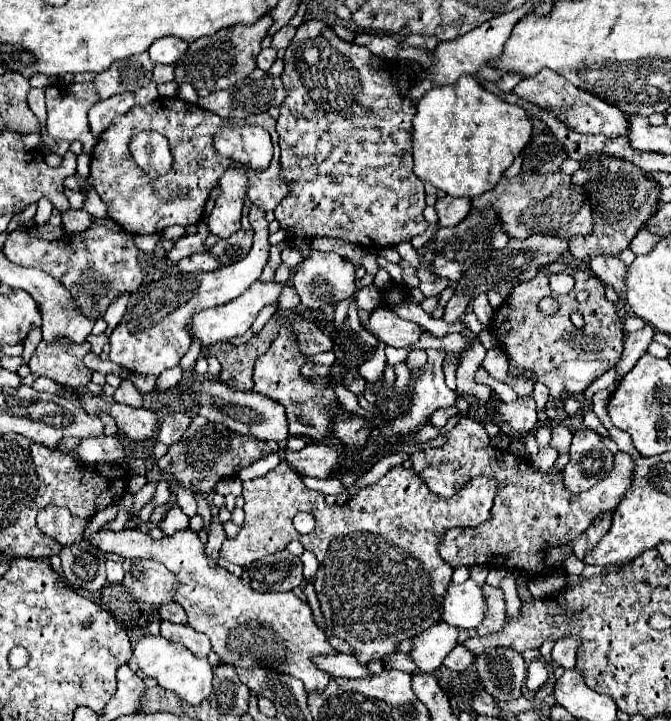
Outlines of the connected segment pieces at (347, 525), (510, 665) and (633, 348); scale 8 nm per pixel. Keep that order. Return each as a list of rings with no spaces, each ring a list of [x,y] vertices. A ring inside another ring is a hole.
[[[281,460],[279,466],[265,476],[243,482],[245,524],[239,530],[237,538],[227,540],[221,546],[221,556],[225,556],[233,564],[247,567],[253,560],[284,550],[291,541],[299,540],[319,560],[315,592],[321,602],[325,624],[329,628],[347,628],[347,638],[343,636],[343,640],[347,640],[355,648],[357,660],[361,664],[367,664],[369,660],[379,660],[395,652],[401,640],[415,638],[441,620],[441,602],[445,598],[447,586],[451,584],[453,568],[443,562],[437,552],[439,536],[453,526],[477,526],[485,522],[489,518],[495,494],[497,480],[489,476],[477,476],[449,500],[437,498],[433,492],[425,490],[425,482],[413,470],[395,466],[375,484],[357,490],[353,500],[347,500],[341,506],[329,506],[321,492],[307,490],[297,470],[293,470],[289,462]],[[297,512],[309,512],[315,518],[313,532],[299,534],[293,528],[293,518]]]
[[[511,648],[489,650],[475,658],[475,666],[483,688],[497,702],[511,702],[521,696],[527,668],[519,652]]]
[[[645,324],[641,330],[627,334],[623,356],[621,356],[621,360],[617,362],[617,380],[621,380],[621,378],[635,366],[635,362],[647,352],[647,346],[651,344],[653,332],[655,332],[655,330],[653,330],[649,324]]]

